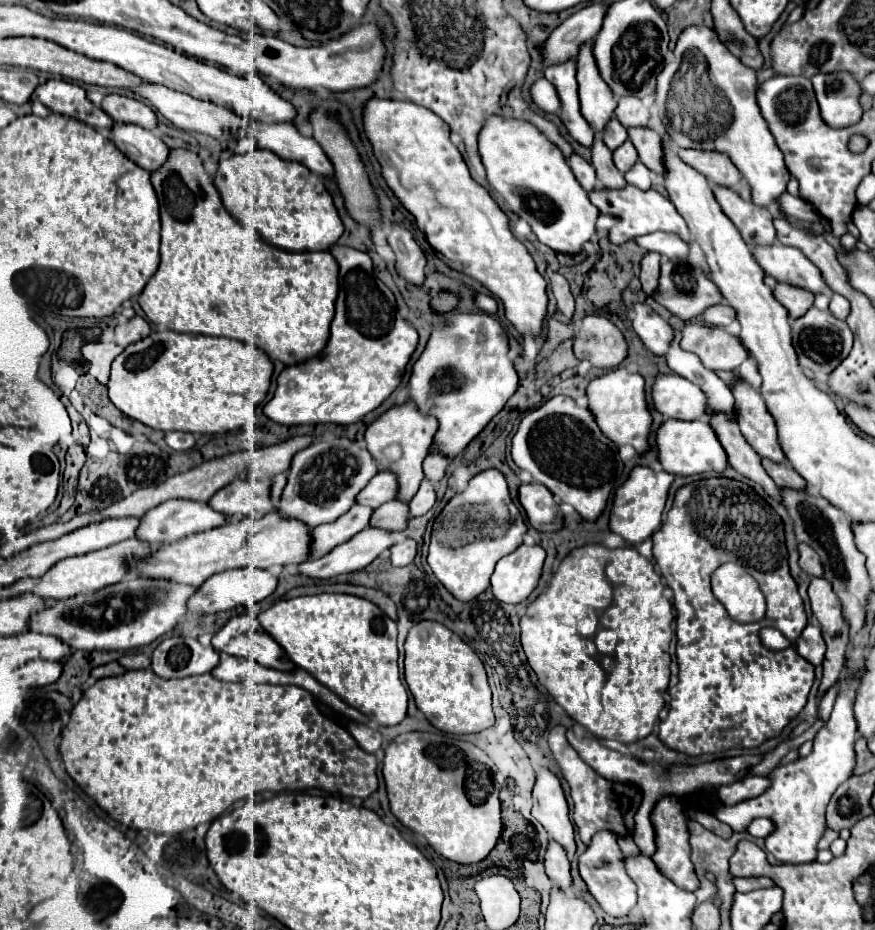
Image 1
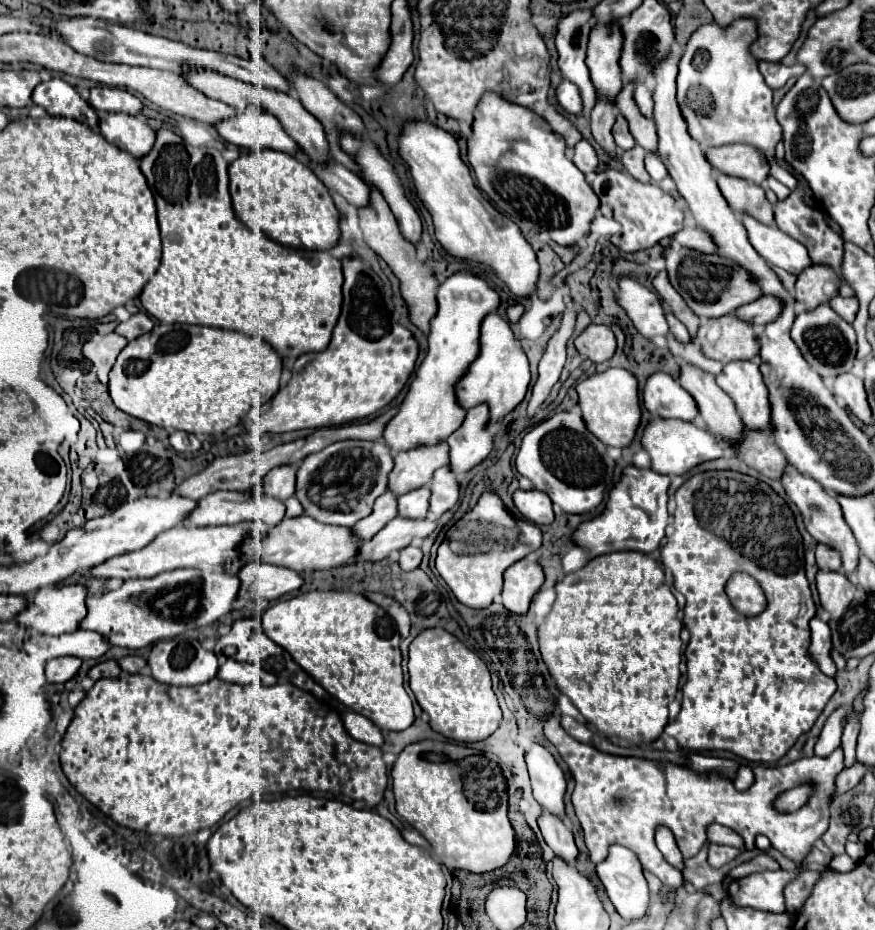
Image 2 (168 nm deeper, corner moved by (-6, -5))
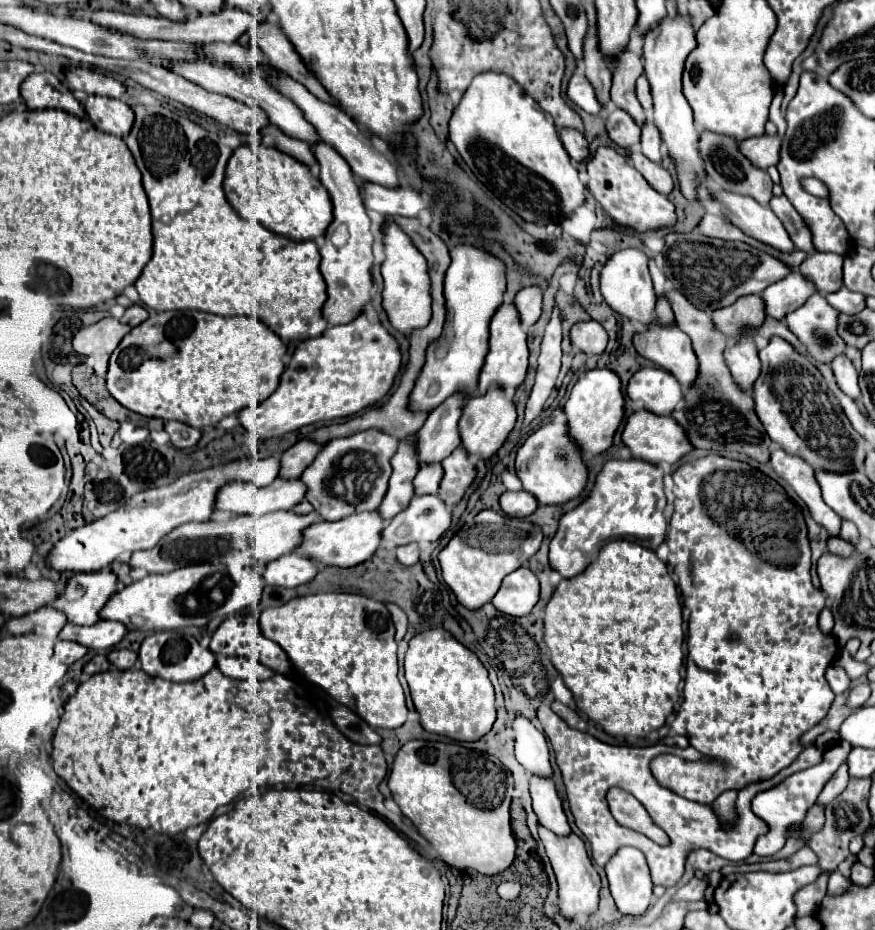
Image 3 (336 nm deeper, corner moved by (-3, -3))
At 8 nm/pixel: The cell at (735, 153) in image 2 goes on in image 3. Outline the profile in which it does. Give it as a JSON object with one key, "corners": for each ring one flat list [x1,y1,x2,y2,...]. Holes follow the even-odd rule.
{"corners":[[760,135,750,137,740,143,740,151,760,169,768,169,780,161,780,135]]}

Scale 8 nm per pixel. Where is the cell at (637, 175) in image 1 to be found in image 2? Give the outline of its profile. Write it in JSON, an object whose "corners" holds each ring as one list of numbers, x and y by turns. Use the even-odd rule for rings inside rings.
{"corners":[[647,153,647,157,645,157,645,169,647,169,647,173,651,175,653,183,659,183,661,179,667,177,665,165,663,165,661,159,659,159,657,155,653,155,653,153]]}

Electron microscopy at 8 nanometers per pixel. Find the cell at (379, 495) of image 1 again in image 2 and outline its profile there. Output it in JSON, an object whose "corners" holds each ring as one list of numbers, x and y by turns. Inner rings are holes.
{"corners":[[439,443,435,447,417,447,411,451,403,451,395,455,395,467,389,473,389,491,395,497,411,489,419,489,427,485,433,477,433,471,447,465,447,443]]}

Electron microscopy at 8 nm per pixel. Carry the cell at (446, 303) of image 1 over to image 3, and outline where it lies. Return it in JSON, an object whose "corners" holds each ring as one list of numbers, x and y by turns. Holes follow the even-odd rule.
{"corners":[[458,243,450,249,450,257,452,263,444,279,444,297,448,309,446,325,442,337,428,347,426,365,410,395,414,411,432,411,456,391,470,395,474,393,480,367,484,365,484,357,488,353,488,323,502,305,502,295,506,291,506,267,490,251,470,243]]}

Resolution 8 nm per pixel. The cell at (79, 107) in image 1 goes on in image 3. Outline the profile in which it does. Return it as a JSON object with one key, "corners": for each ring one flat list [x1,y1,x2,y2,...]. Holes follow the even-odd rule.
{"corners":[[48,71,32,73,20,85,20,95,24,97,28,109,62,109,76,117,84,117,84,107,80,101,60,83,60,79]]}

